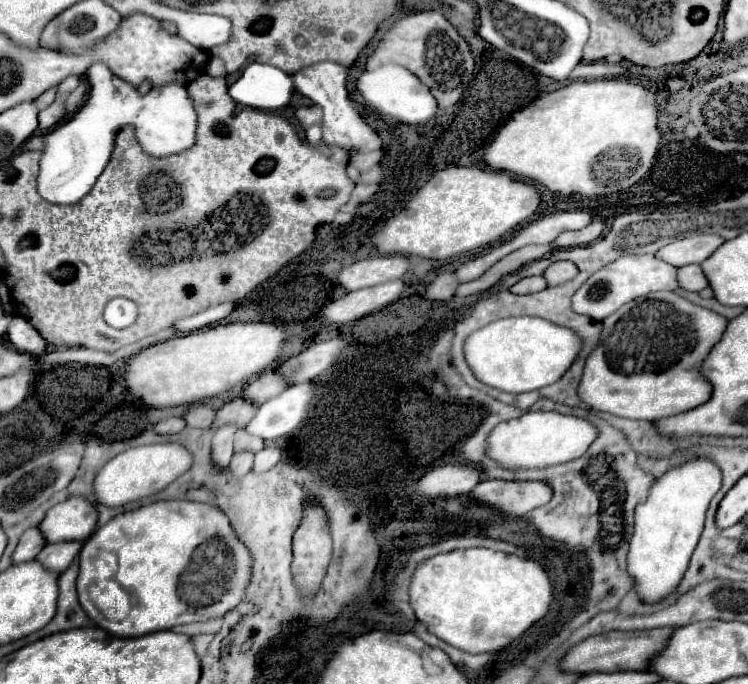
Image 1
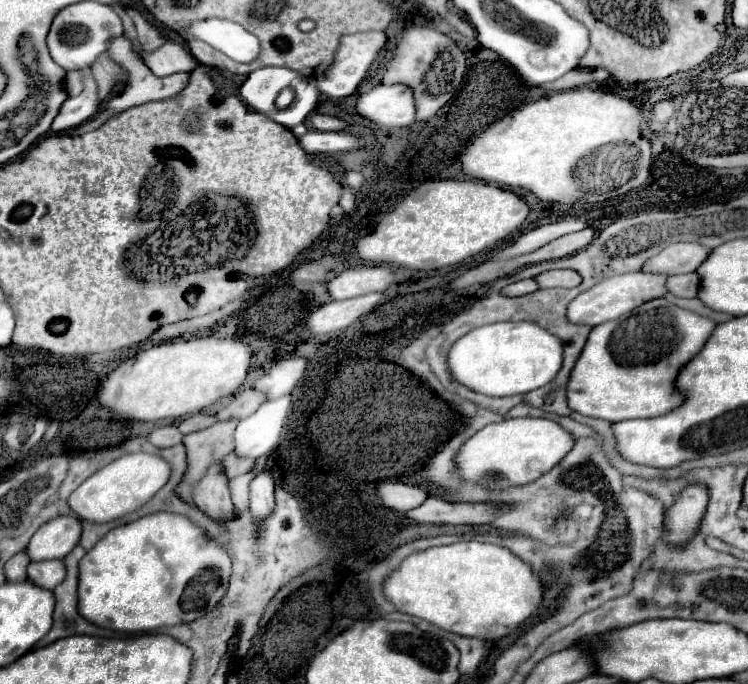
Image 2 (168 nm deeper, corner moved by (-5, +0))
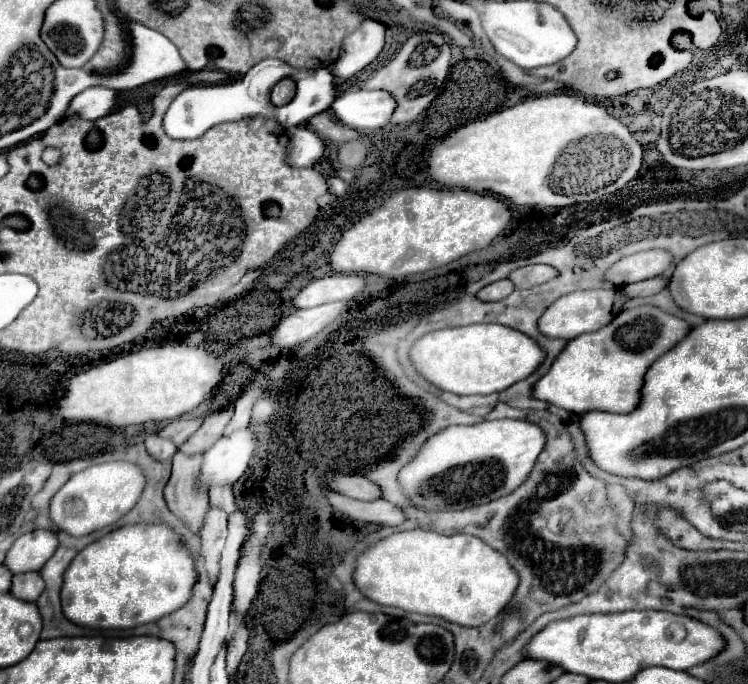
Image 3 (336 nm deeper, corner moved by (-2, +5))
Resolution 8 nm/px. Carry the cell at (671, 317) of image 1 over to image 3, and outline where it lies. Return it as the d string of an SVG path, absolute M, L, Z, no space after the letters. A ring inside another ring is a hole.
M652 304L624 310L604 328L570 340L548 374L536 382L534 398L560 406L572 414L594 410L614 414L634 412L642 402L642 386L648 368L682 342L690 330L692 326L686 320Z

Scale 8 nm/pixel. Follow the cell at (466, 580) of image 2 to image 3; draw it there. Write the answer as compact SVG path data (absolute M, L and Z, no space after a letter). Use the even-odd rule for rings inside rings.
M406 530L392 534L390 538L384 538L366 550L358 558L354 582L366 598L382 606L394 606L406 612L436 616L472 628L472 626L480 626L486 618L492 618L506 608L506 604L512 600L518 588L518 572L508 564L504 554L484 544L484 540L476 536L470 534L444 536L426 530Z

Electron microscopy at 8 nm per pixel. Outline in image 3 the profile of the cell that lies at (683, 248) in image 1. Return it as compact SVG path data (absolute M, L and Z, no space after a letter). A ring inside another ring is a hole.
M646 250L624 260L618 260L608 270L608 282L612 286L624 286L664 274L674 264L674 256L668 250Z

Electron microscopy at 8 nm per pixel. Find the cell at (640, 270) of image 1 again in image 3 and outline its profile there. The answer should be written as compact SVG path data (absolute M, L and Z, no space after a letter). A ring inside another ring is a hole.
M598 288L598 290L576 290L572 294L560 296L540 318L540 332L550 338L572 340L584 332L592 332L608 324L630 298L622 288Z

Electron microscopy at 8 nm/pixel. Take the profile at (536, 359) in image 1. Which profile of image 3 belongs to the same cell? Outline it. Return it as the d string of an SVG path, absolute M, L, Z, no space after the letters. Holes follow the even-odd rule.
M472 324L428 332L410 350L410 360L428 382L462 396L502 392L532 376L544 358L544 348L536 340L502 324Z

